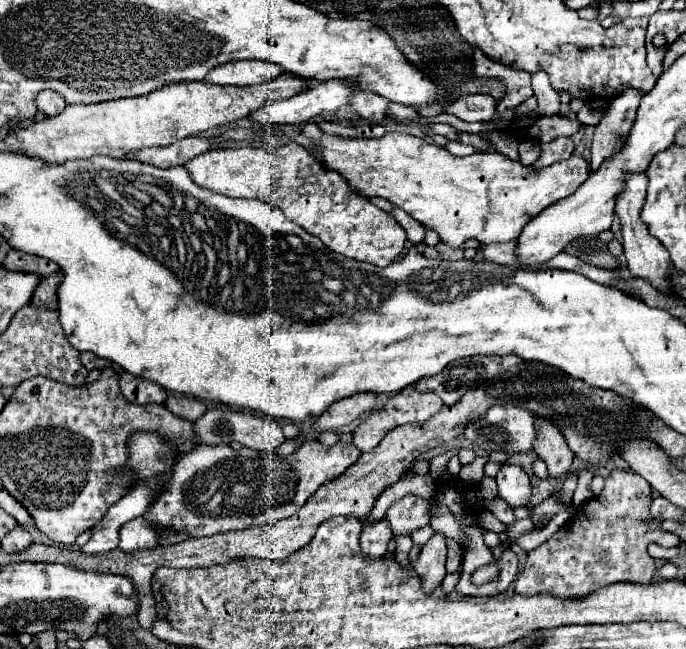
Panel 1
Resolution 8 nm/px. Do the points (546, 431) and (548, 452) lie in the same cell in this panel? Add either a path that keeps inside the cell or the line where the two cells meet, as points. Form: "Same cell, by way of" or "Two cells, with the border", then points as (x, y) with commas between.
Same cell, by way of (546, 442)

